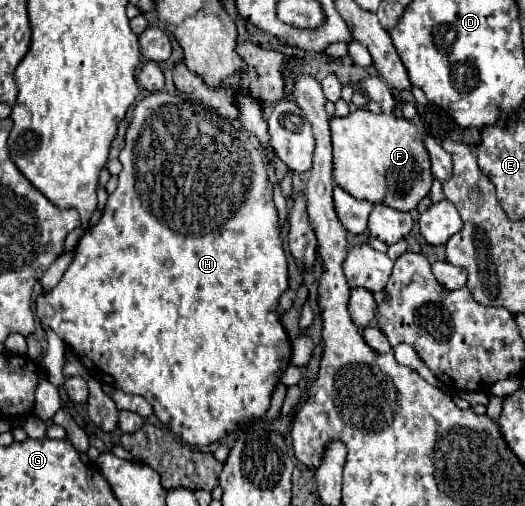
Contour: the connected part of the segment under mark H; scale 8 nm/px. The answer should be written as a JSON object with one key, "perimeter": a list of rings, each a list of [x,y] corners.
{"perimeter":[[[155,92],[141,98],[133,108],[133,118],[127,128],[125,146],[121,148],[119,160],[123,170],[119,174],[119,186],[103,208],[101,220],[91,226],[75,248],[75,258],[59,284],[49,292],[41,292],[35,300],[37,316],[43,330],[53,330],[83,362],[91,378],[111,384],[125,394],[143,396],[155,410],[155,416],[167,424],[183,442],[191,446],[207,446],[219,442],[227,434],[235,432],[241,424],[259,420],[267,414],[271,394],[281,380],[283,370],[291,364],[291,340],[281,326],[277,312],[279,296],[287,290],[287,258],[283,252],[283,240],[279,234],[279,216],[273,204],[273,186],[269,172],[263,162],[263,154],[245,134],[235,120],[225,120],[217,112],[203,108],[199,102],[173,96],[167,92]]]}

